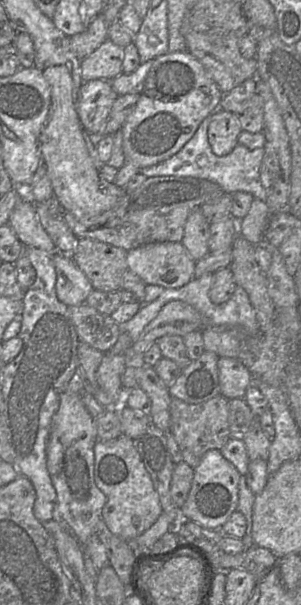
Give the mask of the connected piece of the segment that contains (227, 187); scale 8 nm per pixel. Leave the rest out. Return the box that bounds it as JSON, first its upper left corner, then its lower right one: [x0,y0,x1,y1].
[140,117,266,202]

